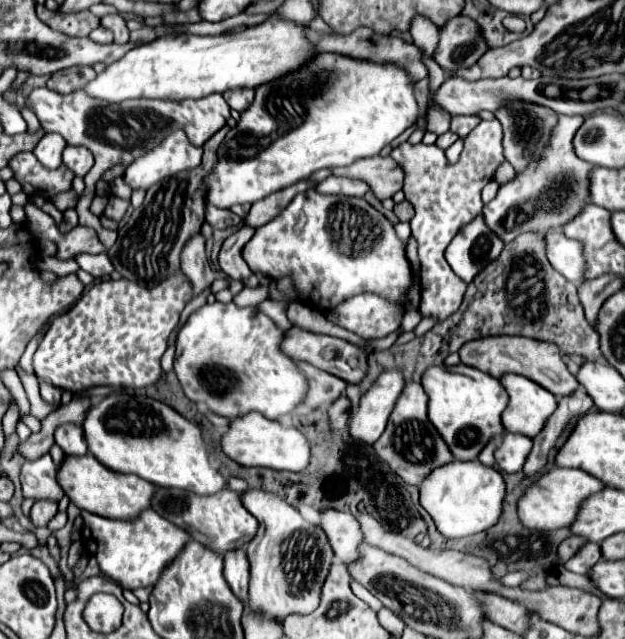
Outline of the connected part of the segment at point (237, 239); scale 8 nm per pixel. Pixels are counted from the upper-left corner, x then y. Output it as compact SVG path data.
M244 225L222 243L222 249L218 255L218 265L228 277L244 281L252 275L252 269L248 267L248 263L242 257L242 249L252 239L252 235L254 235L252 227Z

